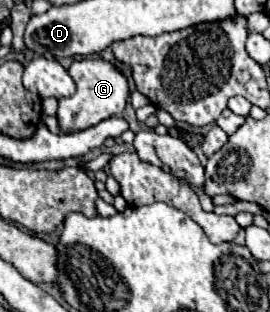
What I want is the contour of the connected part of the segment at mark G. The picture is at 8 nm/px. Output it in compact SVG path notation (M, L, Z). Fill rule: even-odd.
M80 59L74 61L68 69L70 77L76 81L76 93L72 97L60 97L58 99L58 125L62 133L76 133L84 131L92 125L98 125L100 121L120 115L124 111L126 99L130 95L126 77L108 61L104 59Z

